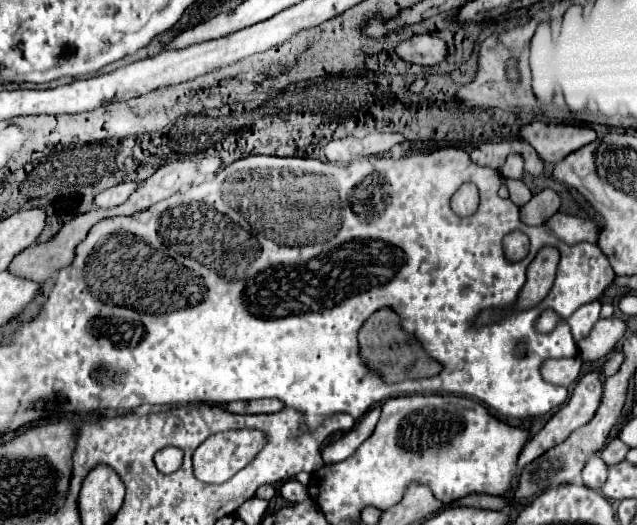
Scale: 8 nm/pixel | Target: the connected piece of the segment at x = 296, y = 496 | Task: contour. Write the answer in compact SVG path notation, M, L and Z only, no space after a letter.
M289 479L289 481L285 481L283 487L281 487L281 495L283 495L283 499L287 499L289 503L301 503L301 501L309 499L307 487L301 485L297 479Z

